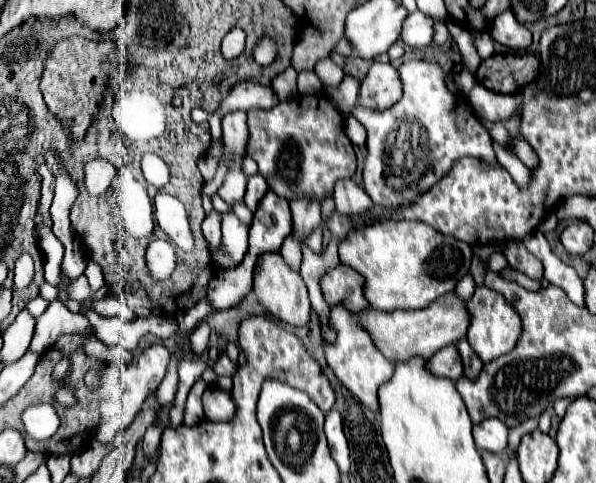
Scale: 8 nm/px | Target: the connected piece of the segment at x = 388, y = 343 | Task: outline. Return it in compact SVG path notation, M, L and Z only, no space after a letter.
M454 291L438 297L432 305L418 311L392 311L382 313L378 309L368 309L358 315L360 325L372 335L374 345L384 353L390 361L406 361L412 355L422 355L424 359L432 357L432 353L440 351L444 345L456 343L464 339L468 329L468 311L464 309L464 299Z

